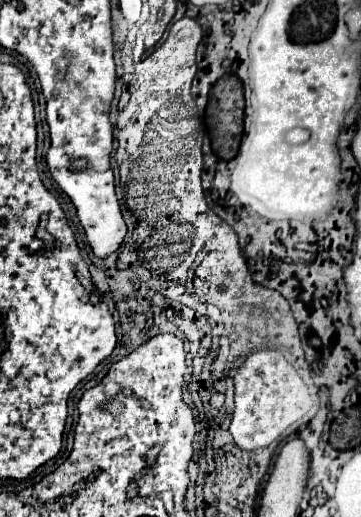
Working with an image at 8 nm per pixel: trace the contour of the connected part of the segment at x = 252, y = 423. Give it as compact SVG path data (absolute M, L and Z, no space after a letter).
M263 349L247 357L247 361L235 371L235 411L231 421L231 435L237 447L253 451L267 447L289 425L299 421L313 405L307 385L295 371L295 367L275 349Z

